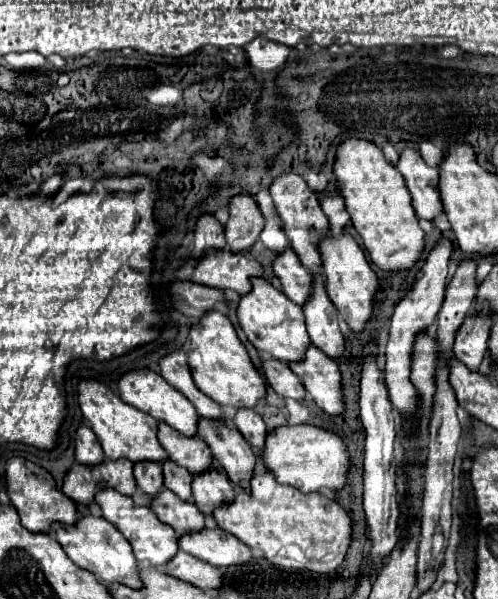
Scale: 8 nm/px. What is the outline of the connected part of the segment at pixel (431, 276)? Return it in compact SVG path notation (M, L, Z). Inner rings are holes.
M442 237L432 251L428 253L422 269L416 273L416 279L408 293L398 301L394 315L392 315L392 325L390 325L390 339L386 345L386 385L388 385L388 395L392 405L400 411L400 415L408 417L416 411L416 389L410 383L410 357L412 357L412 343L418 331L428 329L436 317L436 313L442 307L444 301L444 291L446 291L446 275L448 275L448 261L452 255L452 241Z

